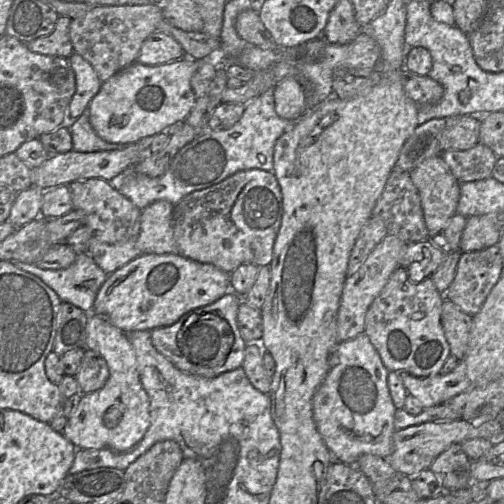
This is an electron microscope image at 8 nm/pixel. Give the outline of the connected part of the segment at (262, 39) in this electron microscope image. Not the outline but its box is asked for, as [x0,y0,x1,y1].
[235,8,279,50]

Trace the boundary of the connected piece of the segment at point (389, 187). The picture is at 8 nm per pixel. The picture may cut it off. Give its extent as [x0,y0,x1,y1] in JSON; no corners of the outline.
[372,168,430,243]

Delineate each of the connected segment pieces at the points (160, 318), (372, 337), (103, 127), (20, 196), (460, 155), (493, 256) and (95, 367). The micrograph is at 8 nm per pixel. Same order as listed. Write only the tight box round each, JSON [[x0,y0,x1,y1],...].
[[87,254,231,333],[364,268,451,377],[87,55,209,144],[7,187,43,228],[441,143,498,183],[445,245,503,317],[74,349,109,394]]

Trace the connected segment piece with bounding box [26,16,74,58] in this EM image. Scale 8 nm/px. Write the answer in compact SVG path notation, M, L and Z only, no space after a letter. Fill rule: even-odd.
M59 16L50 35L27 43L27 47L35 53L69 58L74 52L69 33L71 21L72 19L67 16Z

